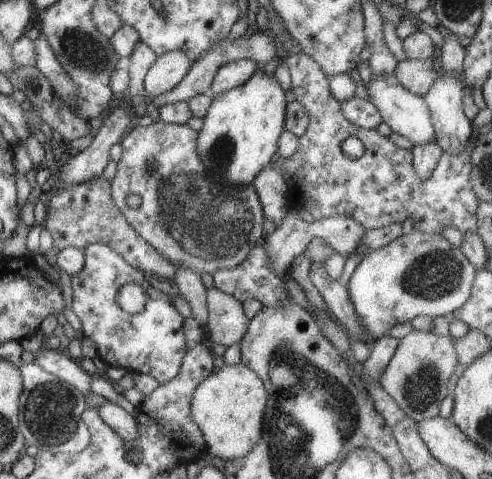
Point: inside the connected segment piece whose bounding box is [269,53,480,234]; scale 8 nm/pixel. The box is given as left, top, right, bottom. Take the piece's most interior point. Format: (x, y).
(381, 187)

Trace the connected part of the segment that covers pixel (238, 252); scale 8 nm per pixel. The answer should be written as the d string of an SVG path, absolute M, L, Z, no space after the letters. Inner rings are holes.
M159 121L150 126L140 126L137 122L134 127L122 138L120 141L120 146L122 147L122 158L120 158L120 162L118 162L118 171L116 172L116 176L111 180L111 194L114 198L114 202L116 202L116 206L118 209L124 214L126 220L130 226L156 250L156 252L160 252L166 260L170 260L174 267L176 266L184 266L184 268L194 268L194 272L198 272L198 274L213 274L216 270L221 270L224 268L228 270L228 268L234 268L234 266L238 266L240 262L244 262L246 260L246 256L250 254L250 250L258 246L258 244L265 244L265 231L263 230L264 224L264 212L262 204L260 203L257 192L255 191L255 187L253 185L250 186L242 186L242 188L233 188L232 190L225 184L220 184L218 181L211 179L208 176L205 166L202 164L201 159L198 158L198 152L196 150L196 138L198 138L198 132L196 130L192 130L190 126L186 123L184 125L176 125L176 124L168 124L163 121ZM130 194L136 194L140 196L142 199L141 205L138 208L130 208L127 204L126 198Z

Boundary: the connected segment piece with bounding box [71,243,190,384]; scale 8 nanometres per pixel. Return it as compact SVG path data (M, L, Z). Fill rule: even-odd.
M95 243L83 249L85 264L82 271L71 278L72 289L72 309L74 314L82 323L82 333L85 337L91 339L97 346L97 356L110 367L124 368L129 373L143 373L147 376L158 380L159 384L168 383L173 380L180 372L184 356L190 345L187 343L184 335L184 318L180 316L180 312L174 308L174 304L170 302L170 298L156 290L148 280L146 273L134 266L130 266L128 262L118 252L114 252L112 248L106 244ZM134 283L144 288L146 295L149 297L146 302L146 308L140 314L128 314L122 310L116 302L116 296L124 285Z

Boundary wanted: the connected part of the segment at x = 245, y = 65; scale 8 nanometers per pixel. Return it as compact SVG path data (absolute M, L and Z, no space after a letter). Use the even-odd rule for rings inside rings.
M241 59L228 62L213 78L212 92L216 95L243 86L260 69L261 67L254 60Z

